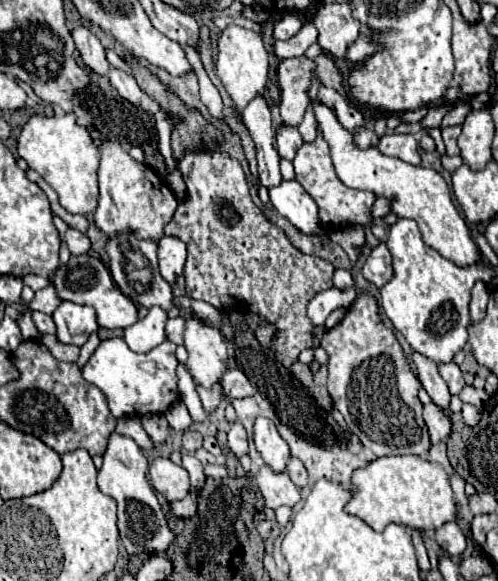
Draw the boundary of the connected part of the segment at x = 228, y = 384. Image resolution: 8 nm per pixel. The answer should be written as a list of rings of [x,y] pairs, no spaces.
[[[226,370],[220,378],[220,384],[228,398],[246,398],[254,394],[252,384],[248,382],[242,370]]]

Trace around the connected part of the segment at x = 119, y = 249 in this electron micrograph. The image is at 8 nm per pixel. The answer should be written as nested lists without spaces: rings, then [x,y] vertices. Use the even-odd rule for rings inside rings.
[[[132,230],[118,232],[116,236],[106,240],[110,272],[118,288],[140,306],[146,306],[146,308],[160,306],[162,310],[168,310],[172,304],[172,286],[160,276],[156,252],[158,252],[158,240],[142,240]]]

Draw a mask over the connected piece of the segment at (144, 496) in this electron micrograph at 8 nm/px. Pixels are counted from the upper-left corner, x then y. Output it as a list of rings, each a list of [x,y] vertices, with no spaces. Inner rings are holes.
[[[112,432],[104,452],[104,464],[98,470],[98,486],[104,494],[112,496],[118,502],[120,542],[126,546],[128,554],[146,550],[164,552],[174,538],[168,528],[164,510],[160,508],[158,498],[146,480],[146,472],[148,472],[148,460],[142,454],[140,446],[132,438]]]

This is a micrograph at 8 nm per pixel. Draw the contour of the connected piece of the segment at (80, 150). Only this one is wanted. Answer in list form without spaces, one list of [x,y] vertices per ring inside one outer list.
[[[72,114],[64,116],[32,116],[20,136],[18,136],[18,156],[26,160],[26,164],[42,174],[46,182],[56,190],[60,206],[70,214],[92,214],[98,204],[98,164],[100,152],[92,144],[92,138],[86,128],[76,124]]]

